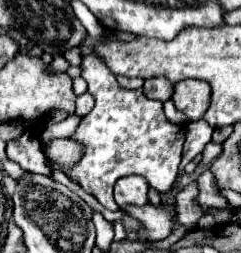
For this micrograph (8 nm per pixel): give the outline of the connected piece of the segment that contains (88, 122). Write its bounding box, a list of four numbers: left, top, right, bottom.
[49,36,185,212]

